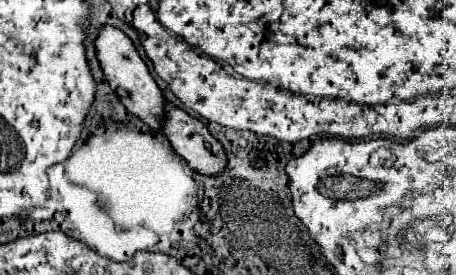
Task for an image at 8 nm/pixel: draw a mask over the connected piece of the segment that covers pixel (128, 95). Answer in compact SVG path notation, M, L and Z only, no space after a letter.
M102 27L102 31L98 33L96 39L96 57L104 69L104 75L110 83L110 87L114 89L114 93L120 97L122 105L136 115L140 121L144 121L150 129L160 131L166 123L166 111L164 111L164 95L158 89L154 77L150 75L146 63L140 59L140 55L136 53L132 41L128 39L128 35L124 35L120 29L116 27Z

